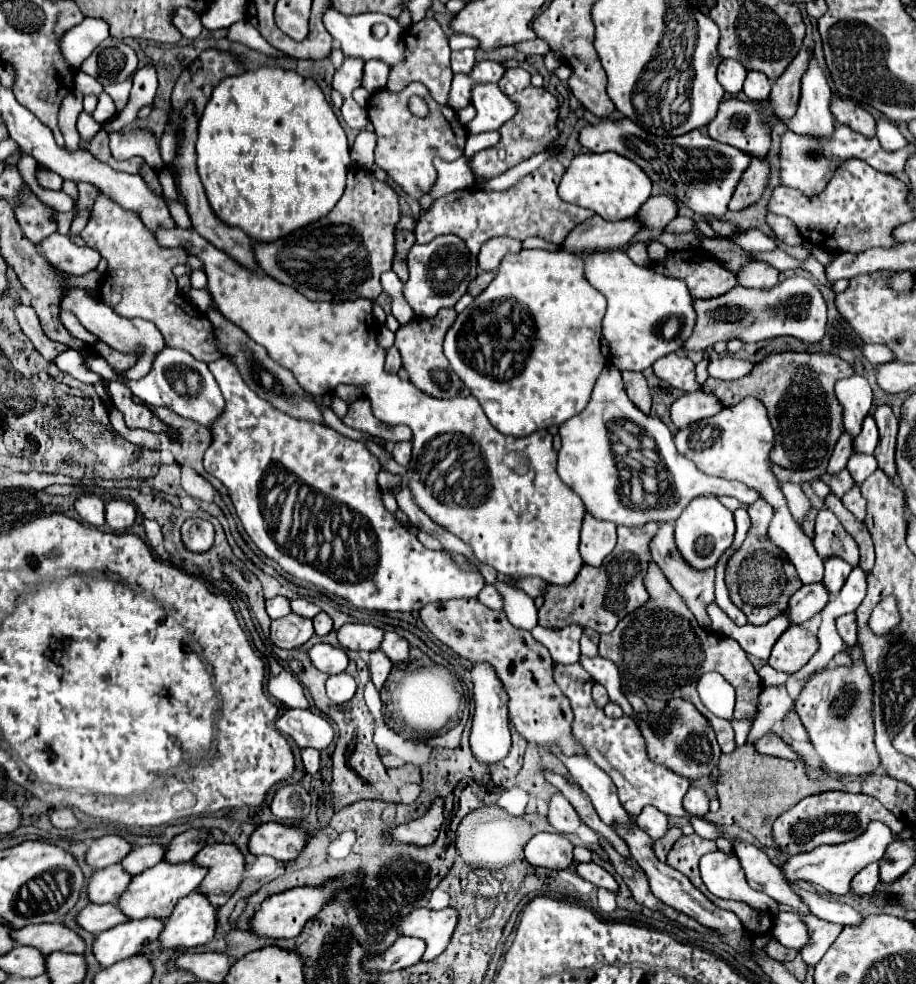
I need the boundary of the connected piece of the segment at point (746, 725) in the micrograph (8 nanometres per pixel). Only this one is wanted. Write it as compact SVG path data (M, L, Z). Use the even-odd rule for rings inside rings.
M748 719L732 720L733 729L735 731L735 743L736 746L741 746L746 742L747 736L750 731L750 726L753 725L753 721Z

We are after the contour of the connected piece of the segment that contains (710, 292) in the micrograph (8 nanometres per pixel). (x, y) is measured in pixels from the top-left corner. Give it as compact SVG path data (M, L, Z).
M668 257L656 263L656 267L660 273L668 277L672 275L676 279L684 279L688 285L688 291L696 299L718 297L720 293L726 293L736 285L736 275L720 267L718 261L716 261L716 267L704 267L702 263L686 263L678 257Z

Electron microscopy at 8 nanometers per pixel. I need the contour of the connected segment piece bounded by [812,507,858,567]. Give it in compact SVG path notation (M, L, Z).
M820 509L816 515L814 537L812 537L816 553L824 559L830 555L844 557L850 565L858 567L858 545L852 541L852 535L846 533L838 517L830 509Z

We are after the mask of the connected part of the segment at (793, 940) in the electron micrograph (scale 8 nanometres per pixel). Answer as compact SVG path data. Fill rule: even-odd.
M778 913L776 925L772 927L772 935L784 945L800 951L808 941L808 931L802 919L794 913Z

